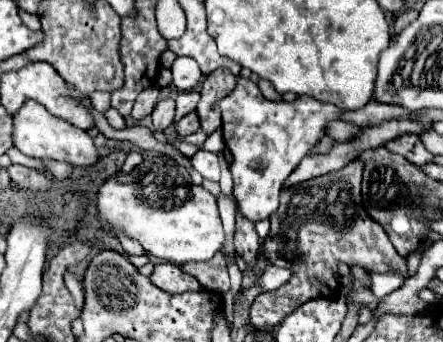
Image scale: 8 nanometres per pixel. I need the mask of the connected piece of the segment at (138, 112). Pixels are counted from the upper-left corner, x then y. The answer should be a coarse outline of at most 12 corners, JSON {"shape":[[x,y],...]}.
{"shape":[[145,88],[135,100],[131,118],[141,120],[153,112],[159,88]]}

